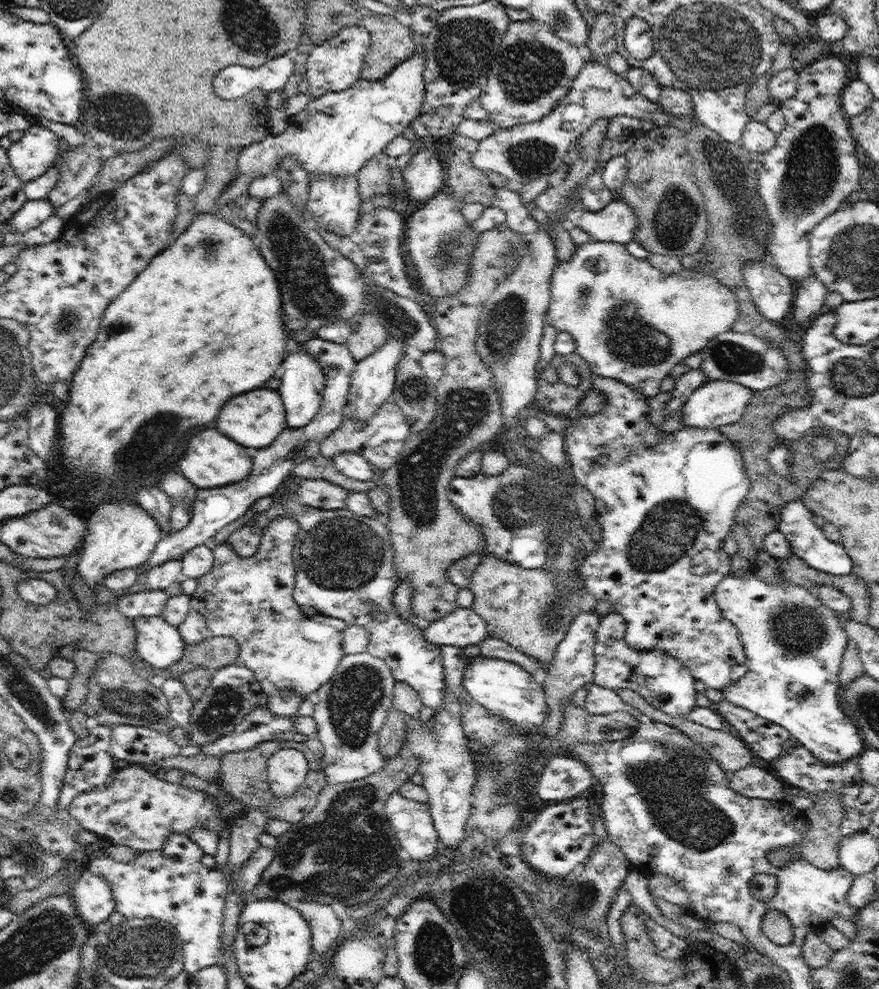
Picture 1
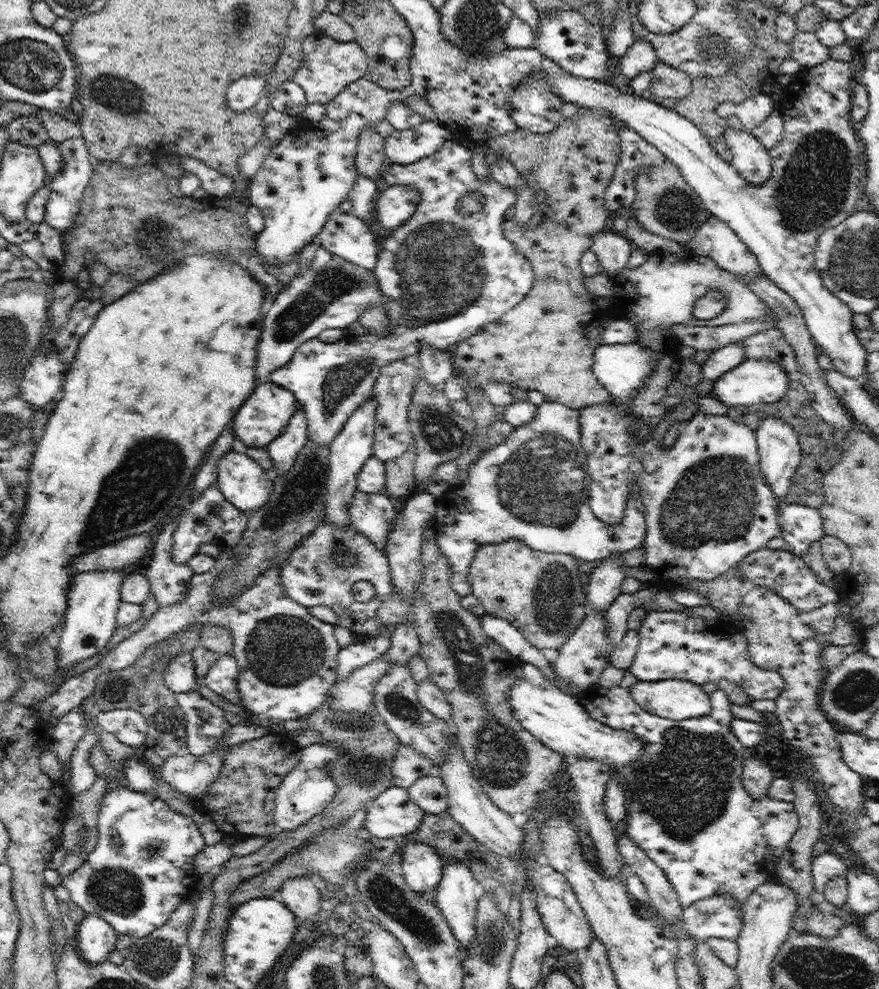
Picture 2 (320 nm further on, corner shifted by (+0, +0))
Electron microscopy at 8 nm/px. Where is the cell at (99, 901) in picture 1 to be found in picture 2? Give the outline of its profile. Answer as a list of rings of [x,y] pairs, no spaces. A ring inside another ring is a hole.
[[[87,914],[76,928],[76,946],[80,955],[92,964],[108,961],[108,954],[117,948],[118,934],[106,919]]]

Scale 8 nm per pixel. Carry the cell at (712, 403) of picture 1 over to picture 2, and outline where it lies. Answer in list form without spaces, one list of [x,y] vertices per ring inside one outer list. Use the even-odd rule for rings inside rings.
[[[745,360],[737,368],[717,378],[712,393],[724,405],[730,407],[748,406],[760,402],[776,402],[786,394],[789,377],[784,368],[770,360]]]

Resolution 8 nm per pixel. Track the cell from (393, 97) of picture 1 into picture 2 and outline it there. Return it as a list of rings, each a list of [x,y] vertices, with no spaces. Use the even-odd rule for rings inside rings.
[[[362,77],[354,82],[348,84],[348,86],[337,94],[331,102],[325,104],[326,115],[323,116],[321,122],[310,121],[305,119],[302,116],[299,119],[299,123],[288,132],[288,134],[280,140],[280,142],[273,146],[268,153],[268,156],[264,159],[262,166],[256,171],[256,174],[249,180],[249,190],[248,196],[250,203],[259,208],[259,211],[262,212],[262,217],[264,218],[264,230],[258,233],[258,238],[256,240],[256,251],[272,265],[286,265],[290,263],[304,247],[310,245],[310,242],[314,241],[314,238],[317,238],[320,235],[320,232],[323,230],[324,224],[328,221],[330,213],[334,209],[338,209],[338,205],[346,200],[348,193],[352,186],[354,186],[356,177],[357,177],[357,166],[355,163],[355,156],[357,151],[357,138],[360,136],[362,129],[369,129],[370,127],[376,127],[376,123],[384,119],[386,116],[386,111],[388,107],[391,107],[395,102],[401,103],[404,101],[407,102],[407,96],[401,93],[402,90],[390,90],[388,88],[382,88],[378,86],[378,83],[372,81],[368,77]]]

